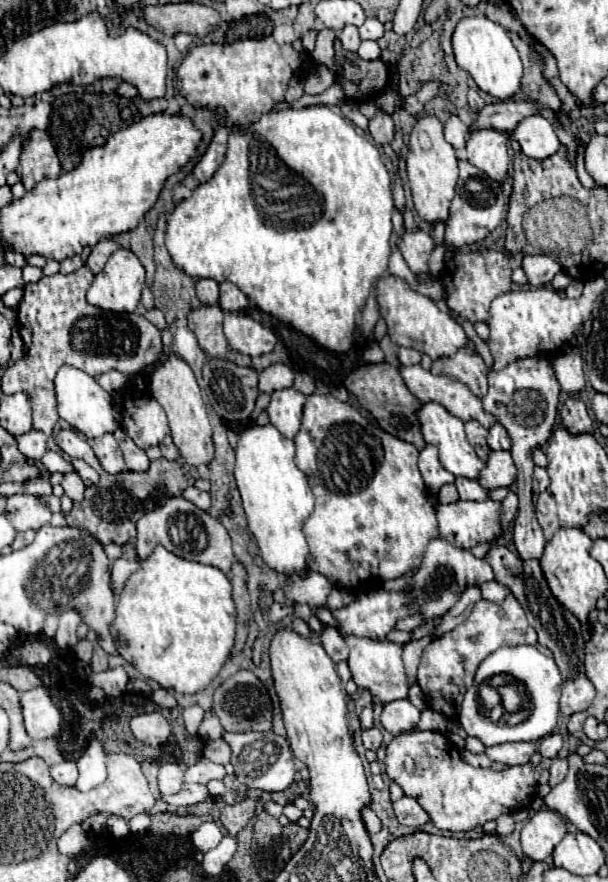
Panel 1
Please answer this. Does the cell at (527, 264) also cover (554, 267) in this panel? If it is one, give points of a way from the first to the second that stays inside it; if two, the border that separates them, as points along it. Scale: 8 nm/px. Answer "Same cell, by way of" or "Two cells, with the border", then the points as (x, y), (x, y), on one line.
Same cell, by way of (541, 267)

